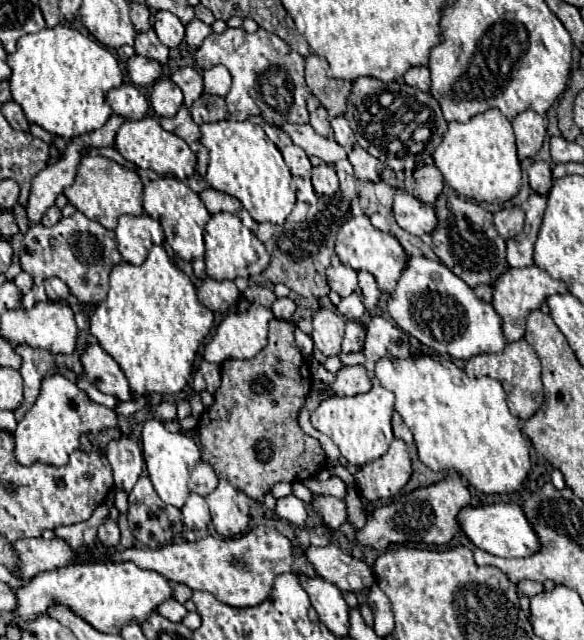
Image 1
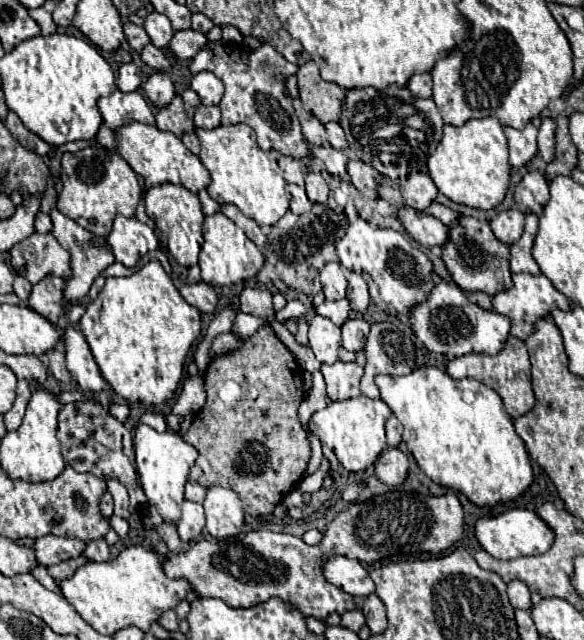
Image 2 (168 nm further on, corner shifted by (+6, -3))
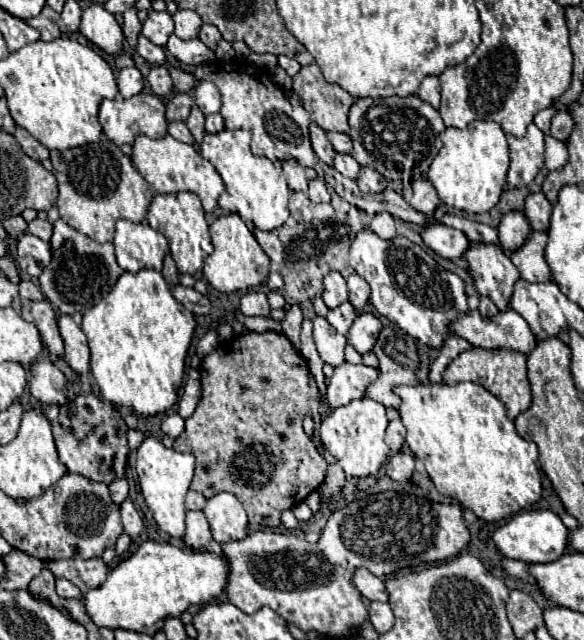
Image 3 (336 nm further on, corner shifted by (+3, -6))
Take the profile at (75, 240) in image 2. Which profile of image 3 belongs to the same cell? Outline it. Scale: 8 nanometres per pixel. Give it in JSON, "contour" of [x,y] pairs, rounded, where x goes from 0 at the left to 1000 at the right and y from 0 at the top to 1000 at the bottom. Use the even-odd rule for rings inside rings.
{"contour":[[[104,342],[91,352],[91,370],[84,377],[91,405],[67,430],[67,448],[80,470],[98,480],[104,489],[146,489],[166,477],[200,442],[211,420],[197,408],[193,380],[163,380],[149,373]]]}

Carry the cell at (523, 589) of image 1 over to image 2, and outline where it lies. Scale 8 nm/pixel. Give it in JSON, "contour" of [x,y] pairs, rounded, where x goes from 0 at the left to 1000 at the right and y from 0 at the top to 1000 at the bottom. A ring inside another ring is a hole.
{"contour":[[[877,906],[870,913],[870,934],[877,941],[880,950],[897,950],[897,953],[908,953],[911,950],[911,941],[908,941],[908,922],[897,909],[890,906]]]}

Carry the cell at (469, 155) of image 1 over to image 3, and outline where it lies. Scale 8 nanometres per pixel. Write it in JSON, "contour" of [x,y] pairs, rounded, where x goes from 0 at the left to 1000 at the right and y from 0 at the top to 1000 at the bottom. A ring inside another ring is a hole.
{"contour":[[[807,189],[796,202],[765,198],[755,211],[759,230],[741,248],[731,280],[741,286],[752,311],[776,327],[796,333],[830,333],[854,314],[865,295],[872,233],[868,214],[848,189]]]}

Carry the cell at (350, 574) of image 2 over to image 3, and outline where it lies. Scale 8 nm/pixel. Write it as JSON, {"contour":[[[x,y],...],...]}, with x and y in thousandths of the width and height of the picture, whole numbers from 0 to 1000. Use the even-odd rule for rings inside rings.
{"contour":[[[628,889],[608,892],[604,911],[618,923],[618,930],[628,933],[632,939],[666,939],[666,930],[663,930],[663,920],[659,920],[659,908],[649,905],[649,902],[642,902]]]}

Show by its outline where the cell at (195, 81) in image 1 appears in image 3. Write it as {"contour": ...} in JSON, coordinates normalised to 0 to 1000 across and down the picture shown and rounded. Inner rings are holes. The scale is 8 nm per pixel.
{"contour":[[[337,164],[327,170],[327,180],[320,186],[320,198],[334,217],[334,230],[341,230],[348,214],[351,214],[351,180],[341,173]]]}

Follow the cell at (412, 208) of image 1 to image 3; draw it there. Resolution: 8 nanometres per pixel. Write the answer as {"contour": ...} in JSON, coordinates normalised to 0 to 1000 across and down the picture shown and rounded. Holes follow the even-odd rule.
{"contour":[[[741,348],[735,352],[724,364],[724,380],[741,389],[748,398],[762,402],[762,405],[786,405],[800,389],[803,389],[803,373],[793,361],[786,358],[776,358],[776,355],[765,355],[759,348]]]}

